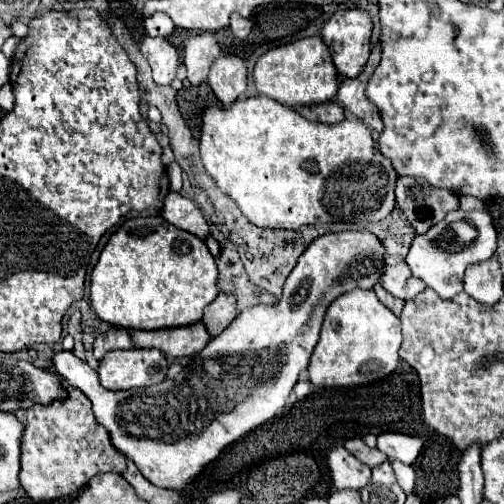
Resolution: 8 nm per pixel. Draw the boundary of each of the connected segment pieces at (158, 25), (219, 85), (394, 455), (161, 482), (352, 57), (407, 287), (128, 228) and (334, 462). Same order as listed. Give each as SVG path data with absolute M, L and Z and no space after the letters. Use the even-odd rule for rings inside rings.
M153 13L145 19L145 29L151 37L169 37L175 31L175 25L167 13Z
M225 55L213 63L209 85L223 105L231 105L247 91L247 65L235 55Z
M381 433L377 437L377 447L389 455L389 459L399 459L403 463L413 463L423 449L423 439L407 433Z
M367 231L327 233L315 239L303 251L295 269L287 277L281 299L273 305L261 303L241 311L237 319L221 335L211 339L211 343L201 353L197 353L173 381L165 379L163 383L151 387L109 391L101 387L97 373L83 359L69 351L59 351L53 355L53 367L61 377L69 381L71 387L81 389L89 397L93 403L93 413L97 421L109 431L113 447L131 459L149 483L159 489L183 493L227 445L245 437L255 427L271 421L285 407L285 401L295 387L299 373L309 365L309 357L319 341L319 331L327 307L347 291L371 289L385 267L383 255L385 247L381 241ZM211 403L215 405L215 419L209 417Z
M363 9L335 13L321 29L325 45L331 49L335 67L343 77L359 77L371 51L373 21Z
M397 263L397 265L387 265L385 273L381 275L381 285L399 299L411 299L419 295L425 289L425 283L417 277L411 275L411 269L407 263Z
M161 215L153 217L135 217L125 221L109 239L103 249L93 273L91 273L91 309L93 313L115 327L137 329L137 331L155 331L181 327L201 321L203 309L217 297L217 265L209 253L205 241L177 229L167 223Z
M335 445L329 449L327 455L327 467L331 473L331 483L335 489L363 489L369 483L371 469L365 469L365 463L361 463L355 455L349 455L349 451L343 445Z

